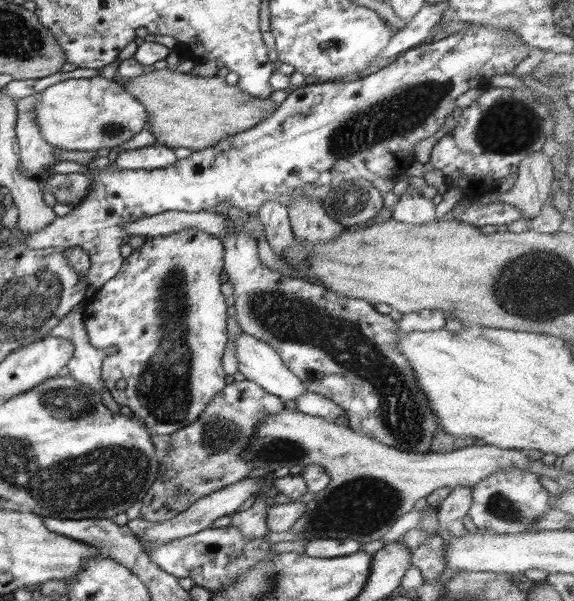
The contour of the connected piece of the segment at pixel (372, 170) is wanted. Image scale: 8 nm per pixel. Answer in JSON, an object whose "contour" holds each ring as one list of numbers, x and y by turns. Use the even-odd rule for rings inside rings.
{"contour":[[467,23,467,28,463,28,460,32,447,36,446,38,435,38,430,43,424,43,414,49,407,50,401,55,393,59,388,66,376,70,374,73,364,74,362,78,354,80,354,82,324,82,313,84,302,84,288,90,288,96,278,106,278,108,268,117,263,120,261,124,254,126,250,130,226,137,217,142,214,146,207,146,204,150,194,150,192,153,183,159,178,159,172,166,165,169,156,170,122,170,116,169,114,171,102,171,98,168,89,168,90,173,88,176,93,180,93,184,88,191,88,194,74,207,74,210,65,216,57,216,52,224,46,226,42,230,36,230,27,234,25,238,25,245,30,248,48,248,56,247,63,250,64,247,79,246,82,247,88,254,91,260,90,268,88,269,86,283,88,286,100,289,103,284,106,284,111,278,114,278,119,273,124,256,120,251,120,246,125,242,129,242,131,236,125,229,127,222,138,220,146,216,154,216,166,211,184,211,184,212,210,212,217,208,219,202,230,202,230,205,235,206,238,210,246,212,250,215,256,215,260,207,267,202,273,200,282,206,290,206,293,201,293,194,301,194,302,196,309,196,314,200,324,200,326,195,336,188,341,182,354,181,354,180,367,180,372,182,376,178,398,178,406,173,406,170,415,162,414,147,422,140,426,140,434,136,446,122,446,118,454,112,456,108,456,99,462,96,464,92,470,88,483,88,486,86,487,78,493,74,509,74,513,72,514,67,528,56,532,47,526,45,520,40,511,30,504,30,497,28,497,26,484,26,472,25]]}

